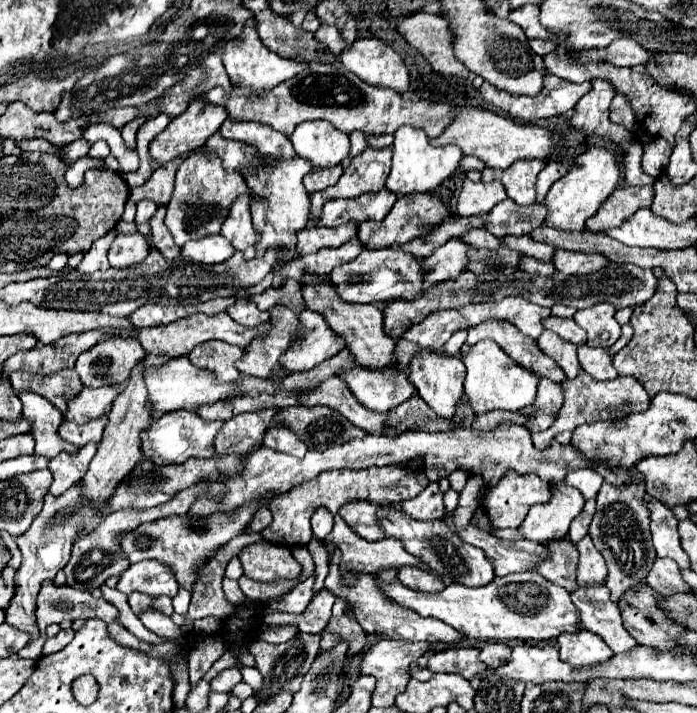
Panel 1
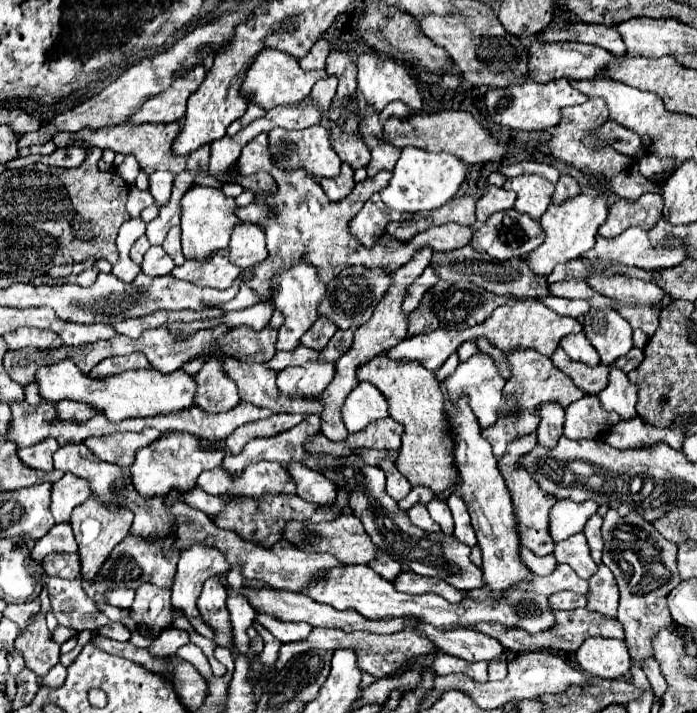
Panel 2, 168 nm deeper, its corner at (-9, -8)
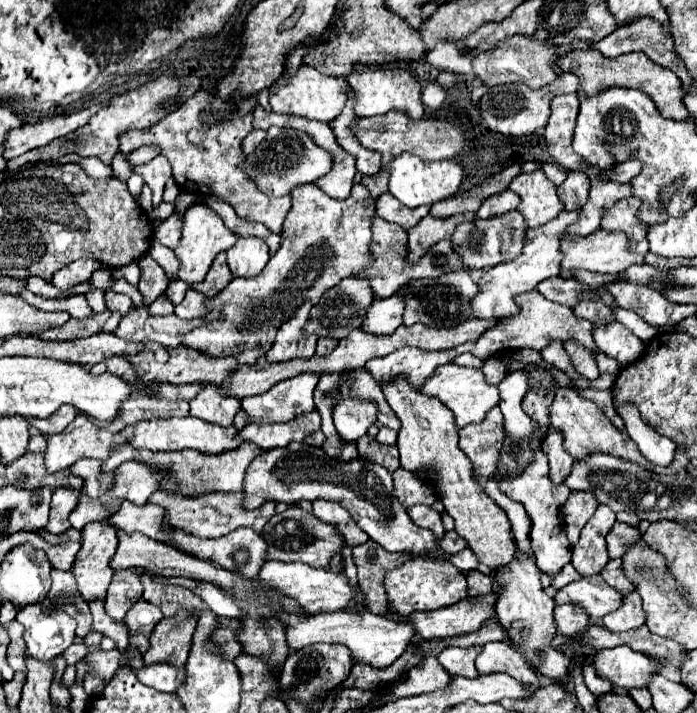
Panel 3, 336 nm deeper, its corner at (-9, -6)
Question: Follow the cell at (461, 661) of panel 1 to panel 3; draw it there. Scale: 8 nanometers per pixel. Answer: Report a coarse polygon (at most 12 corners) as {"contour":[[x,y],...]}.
{"contour":[[447,647],[439,663],[451,675],[477,677],[473,647]]}

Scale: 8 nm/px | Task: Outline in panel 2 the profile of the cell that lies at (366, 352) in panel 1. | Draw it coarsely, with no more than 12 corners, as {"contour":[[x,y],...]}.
{"contour":[[379,353],[357,367],[403,423],[395,461],[443,493],[457,469],[437,379]]}

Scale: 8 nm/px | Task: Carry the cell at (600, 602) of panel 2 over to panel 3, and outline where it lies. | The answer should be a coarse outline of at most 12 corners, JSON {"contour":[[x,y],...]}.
{"contour":[[641,595],[623,597],[617,611],[603,617],[613,633],[645,625]]}

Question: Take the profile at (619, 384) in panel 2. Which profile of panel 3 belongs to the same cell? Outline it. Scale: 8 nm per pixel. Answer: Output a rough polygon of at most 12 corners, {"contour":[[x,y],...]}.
{"contour":[[619,405],[629,437],[641,455],[669,467],[675,441],[653,431],[635,405]]}

